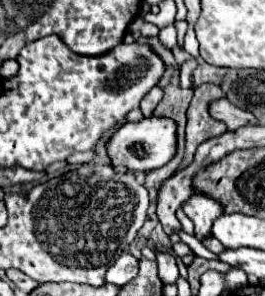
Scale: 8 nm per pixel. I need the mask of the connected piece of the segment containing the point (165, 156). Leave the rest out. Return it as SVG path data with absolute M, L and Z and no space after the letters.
M142 118L140 122L122 124L120 130L112 134L108 140L108 154L112 166L126 166L128 170L154 170L168 164L176 150L178 150L178 136L176 136L176 122L172 118Z

